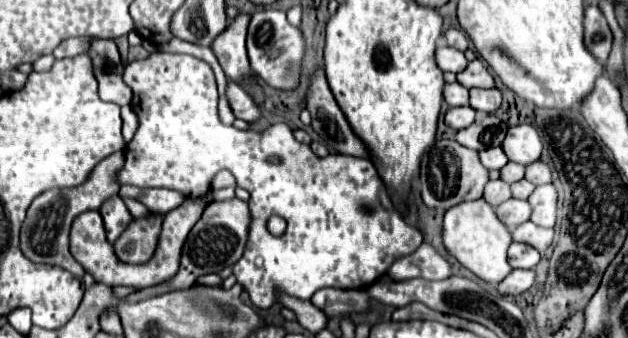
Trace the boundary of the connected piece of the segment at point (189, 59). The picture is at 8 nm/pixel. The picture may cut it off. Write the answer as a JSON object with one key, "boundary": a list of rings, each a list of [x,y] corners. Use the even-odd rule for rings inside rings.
{"boundary":[[[152,53],[150,57],[146,59],[140,59],[140,61],[132,61],[126,65],[124,69],[124,79],[126,83],[130,85],[130,89],[134,91],[134,99],[132,99],[132,111],[138,115],[138,121],[140,121],[140,127],[132,139],[132,145],[128,143],[126,151],[124,151],[124,165],[118,169],[116,177],[118,177],[118,183],[120,185],[134,185],[134,187],[168,187],[168,189],[174,189],[174,191],[180,191],[186,199],[200,199],[200,197],[206,197],[212,189],[212,179],[214,175],[220,171],[220,169],[228,169],[234,177],[236,177],[236,183],[238,187],[246,189],[250,193],[250,213],[252,213],[252,225],[250,225],[250,237],[248,237],[248,245],[246,245],[246,251],[244,255],[240,257],[238,263],[234,263],[232,271],[238,279],[238,283],[248,291],[254,307],[258,309],[270,309],[272,305],[278,303],[278,295],[286,293],[290,297],[296,297],[300,301],[310,301],[310,297],[322,289],[322,287],[338,287],[338,289],[366,289],[370,287],[374,281],[378,281],[386,271],[388,271],[388,265],[392,265],[392,261],[396,257],[402,257],[402,255],[408,255],[412,253],[416,247],[420,247],[422,243],[422,233],[414,227],[410,227],[406,221],[404,221],[404,215],[402,211],[392,203],[392,199],[388,197],[388,191],[374,167],[374,163],[370,159],[360,159],[360,157],[350,157],[350,155],[326,155],[326,157],[318,157],[310,145],[306,143],[300,143],[294,139],[294,133],[292,129],[286,125],[286,123],[274,123],[270,125],[268,129],[264,129],[262,133],[258,131],[240,131],[236,127],[228,127],[220,121],[218,117],[218,89],[216,89],[216,79],[214,79],[214,73],[210,69],[208,63],[192,57],[192,55],[174,55],[174,53]],[[272,157],[276,157],[278,161],[274,163]],[[272,215],[280,215],[286,219],[288,227],[286,227],[286,233],[280,235],[280,237],[274,237],[272,233],[268,233],[266,229],[266,221],[268,217]]]}

